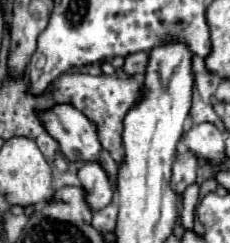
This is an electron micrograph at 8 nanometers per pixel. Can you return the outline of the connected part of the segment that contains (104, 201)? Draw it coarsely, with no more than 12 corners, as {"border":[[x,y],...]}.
{"border":[[99,164],[77,172],[93,212],[113,200],[113,184]]}

